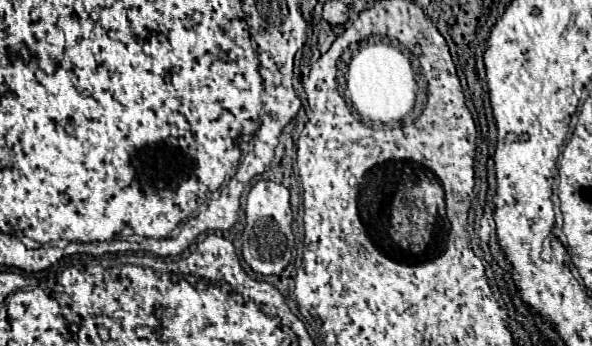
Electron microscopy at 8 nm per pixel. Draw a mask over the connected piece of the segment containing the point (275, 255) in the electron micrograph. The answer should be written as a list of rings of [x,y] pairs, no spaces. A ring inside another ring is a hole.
[[[257,181],[249,191],[245,205],[247,225],[243,231],[243,257],[255,273],[275,275],[281,273],[291,261],[294,244],[292,233],[293,211],[289,203],[289,189],[273,181]]]

